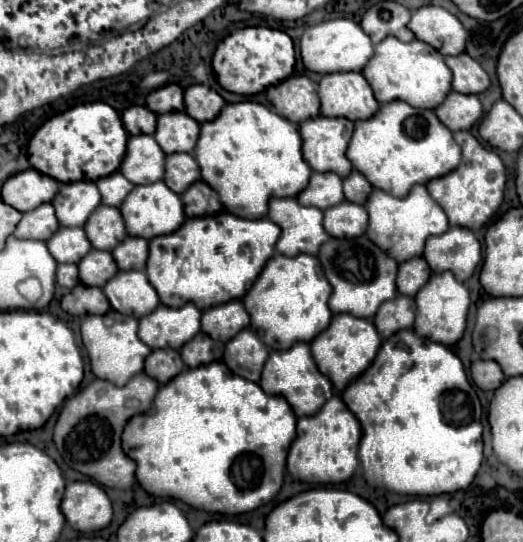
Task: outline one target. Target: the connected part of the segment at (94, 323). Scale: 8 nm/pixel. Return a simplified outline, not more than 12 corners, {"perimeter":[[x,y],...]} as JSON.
{"perimeter":[[108,311],[81,321],[98,379],[126,385],[150,349],[138,319]]}

